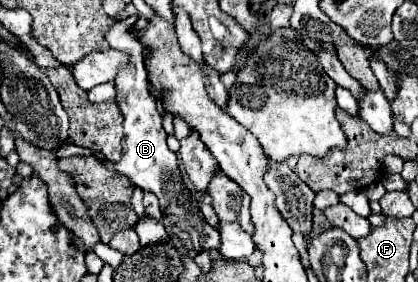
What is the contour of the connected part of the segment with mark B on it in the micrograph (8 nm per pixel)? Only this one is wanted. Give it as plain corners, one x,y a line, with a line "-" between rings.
132,17
118,21
108,31
108,45
112,49
124,51
130,55
128,69
120,69
116,81
116,103
120,111
124,113
124,139
122,139
122,159
118,163
110,163
108,167
124,173
130,177
130,181
144,191
152,191
160,199
162,209
162,221
166,227
166,233
172,241
172,245
186,257
196,257
200,251
206,249
220,249
220,233
210,227
200,213
198,201
192,197
188,187
182,183
180,169
178,169
178,157
172,153
166,145
166,131
162,127
162,117
156,109
156,99
148,91
148,77
146,77
146,65
142,61
142,45
140,39
130,31
130,25
136,23

